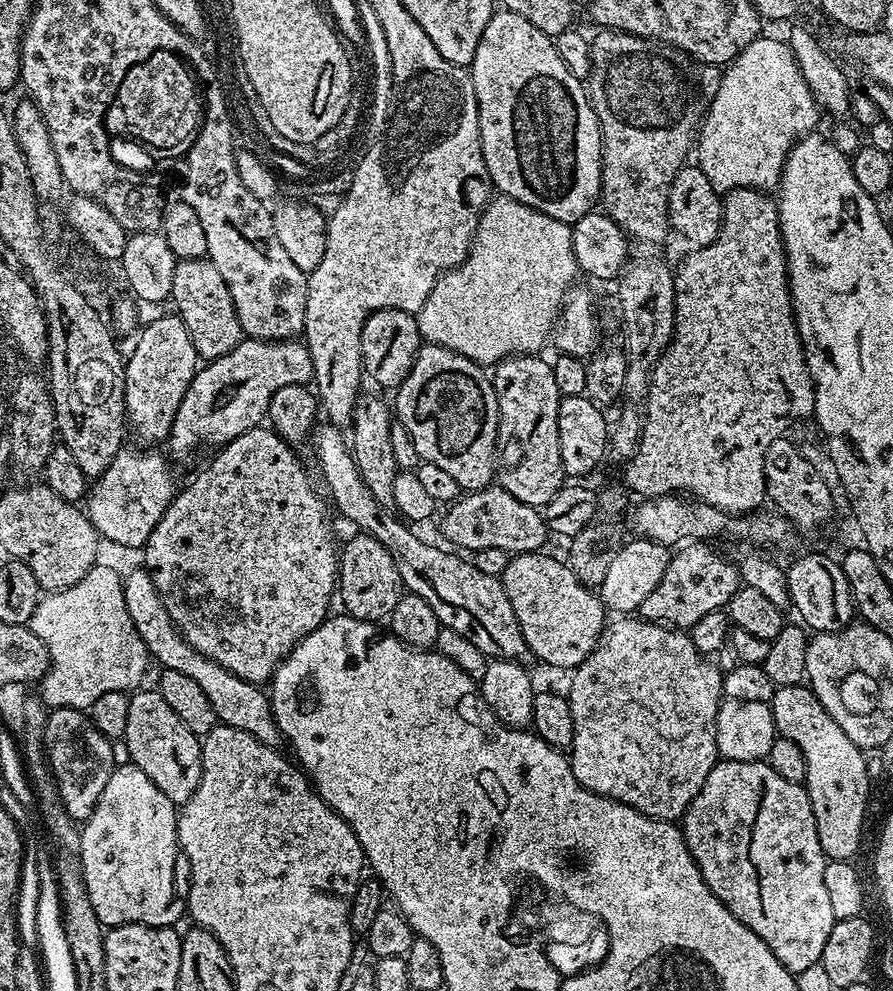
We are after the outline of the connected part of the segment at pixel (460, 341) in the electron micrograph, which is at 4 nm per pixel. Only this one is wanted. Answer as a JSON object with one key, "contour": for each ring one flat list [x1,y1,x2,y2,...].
{"contour":[[497,195,495,198,489,199,488,207,480,215,480,221,476,227,476,236,472,240,472,248,468,251,468,256,457,268,450,268,447,272,440,275,434,290,430,290,430,298,426,298,426,302,421,306,418,313,420,335,427,343,437,344,443,348,454,350,481,366,495,366,501,360,507,360,509,356,539,353,541,351,539,348,547,340,549,343,550,337,553,335,560,318,560,309,563,308,565,300,568,299,573,291,574,285,572,283,575,282,576,276,578,277,578,269,574,258,571,227,562,223,558,218,550,218,546,214,542,214,522,202,512,200,506,195]]}

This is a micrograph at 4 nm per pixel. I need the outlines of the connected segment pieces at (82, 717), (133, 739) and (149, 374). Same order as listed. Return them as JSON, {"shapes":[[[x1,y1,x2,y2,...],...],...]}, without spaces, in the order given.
{"shapes":[[[54,708,49,711,44,753,48,756,52,773,58,782,58,794,62,794,66,810,77,822,88,820,90,814,94,814,94,806,98,798,102,798,106,782,110,782,114,767,112,746,113,741,103,736,92,724,90,716,81,709]],[[133,691,128,697,129,710,122,737,122,744,128,751,127,759,136,764,138,770,142,770,142,774,146,774,146,778,150,778,150,782,154,782,154,786,158,786,172,804,183,806,194,790,198,790,198,782,202,778,201,737,195,736,190,726,186,726,170,706,166,706,160,691,142,691]],[[156,316,142,328,124,365,124,411,131,431,133,428,137,438,145,440,140,442,152,446,155,440,167,441,174,414,178,414,178,406,182,406,182,398,196,377,198,357,194,342,190,342,190,330,180,316]]]}

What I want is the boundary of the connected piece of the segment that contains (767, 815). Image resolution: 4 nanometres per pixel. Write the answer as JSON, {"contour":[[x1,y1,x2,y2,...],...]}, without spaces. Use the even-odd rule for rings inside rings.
{"contour":[[717,759,702,790,698,790,694,802,682,817,682,831,686,846,706,882,706,886,710,886,712,893,724,903,726,910,730,910,730,914,734,914,734,918,738,918,738,922,742,922,742,926,750,926,750,930,754,930,754,934,758,934,758,938,762,938,762,942,766,942,766,946,770,946,774,958,778,958,778,962,782,962,786,971,795,974,820,963,822,950,826,946,826,938,830,938,830,930,836,925,836,919,834,918,834,909,830,907,830,897,826,894,826,857,822,850,822,842,818,842,818,826,814,822,808,789,803,783,795,784,794,781,787,780,782,773,775,772,768,764,770,763,764,760]]}

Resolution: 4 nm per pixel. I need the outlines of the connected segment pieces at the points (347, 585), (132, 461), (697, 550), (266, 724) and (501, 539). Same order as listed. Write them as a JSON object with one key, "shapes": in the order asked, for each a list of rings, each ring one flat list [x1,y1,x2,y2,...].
{"shapes":[[[357,531,348,541,343,541,338,552,338,600,344,603,343,611,359,620,387,621,394,606,406,595,398,566,386,551,386,546,368,533]],[[120,448,114,462,110,462,103,474,91,481,86,497,86,511,101,537,113,539,119,545,143,549,154,526,158,526,162,514,172,505,174,487,165,453,140,448]],[[688,542,677,547,669,555,666,574,662,574,662,582,658,582,658,586,654,586,653,592,647,596,646,602,642,602,638,609,639,619,649,620,655,624,667,624,681,630,691,630,698,618,703,618,711,612,719,612,728,605,730,598,742,586,740,569,733,561,731,564,726,557,719,556,710,545,708,542]],[[146,568,133,570,123,577,122,584,128,614,147,647,149,655,155,661,157,659,163,669,168,668,180,671,183,675,189,675,205,691,206,698,214,707,219,723,232,726,234,729,246,730,264,745,279,747,284,739,273,718,269,695,259,685,248,683,237,675,230,674,224,667,206,658,205,655,199,654,186,642,170,618,169,610,162,602,161,595,158,594,157,587,154,586,153,579,150,578]],[[499,486,461,495,445,512,448,512,444,516,444,536,449,540,447,543,457,544,452,545,457,549,469,548,472,554,491,548,506,550,509,554,539,552,550,539,548,524,537,508,526,502,518,502,514,494]]]}

